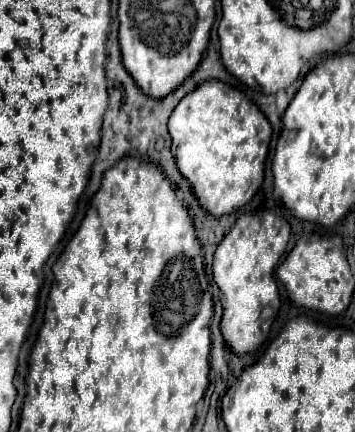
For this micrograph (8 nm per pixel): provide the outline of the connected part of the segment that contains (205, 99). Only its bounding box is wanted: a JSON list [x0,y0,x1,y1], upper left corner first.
[169,79,273,217]

